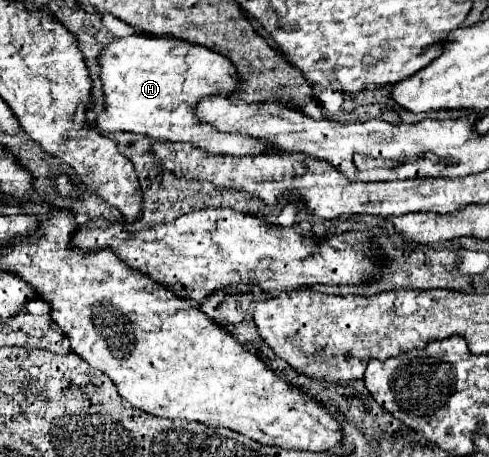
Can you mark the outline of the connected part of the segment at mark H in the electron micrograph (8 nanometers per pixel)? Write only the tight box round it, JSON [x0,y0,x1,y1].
[96,35,272,155]

